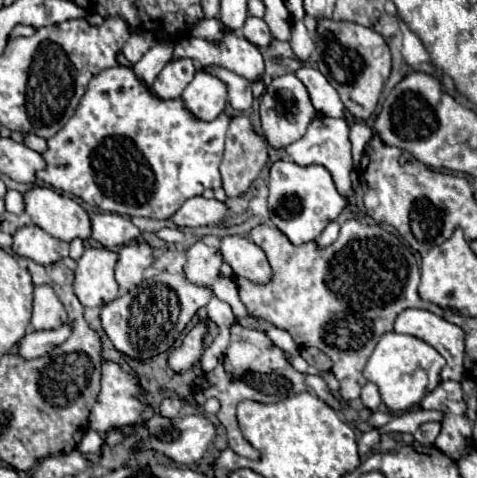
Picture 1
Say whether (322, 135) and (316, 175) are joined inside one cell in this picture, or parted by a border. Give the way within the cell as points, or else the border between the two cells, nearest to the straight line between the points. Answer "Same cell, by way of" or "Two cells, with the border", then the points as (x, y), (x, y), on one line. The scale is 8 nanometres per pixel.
Two cells, with the border (288, 158), (297, 163), (297, 165), (322, 165), (325, 167), (331, 173), (337, 191), (347, 197), (348, 207)

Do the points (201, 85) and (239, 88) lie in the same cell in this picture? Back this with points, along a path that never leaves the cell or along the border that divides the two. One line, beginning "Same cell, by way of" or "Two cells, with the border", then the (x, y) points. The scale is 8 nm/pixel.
Two cells, with the border (201, 68), (204, 72), (210, 73), (211, 75), (218, 77), (225, 84), (225, 87), (227, 87), (228, 107)

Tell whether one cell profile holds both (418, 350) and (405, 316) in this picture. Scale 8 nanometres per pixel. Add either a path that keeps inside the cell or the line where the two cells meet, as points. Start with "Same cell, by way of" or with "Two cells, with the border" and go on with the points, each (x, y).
Two cells, with the border (393, 330), (395, 333), (413, 335), (417, 339), (422, 339), (431, 347), (434, 347), (446, 359), (446, 366), (444, 366), (440, 373), (442, 381)

